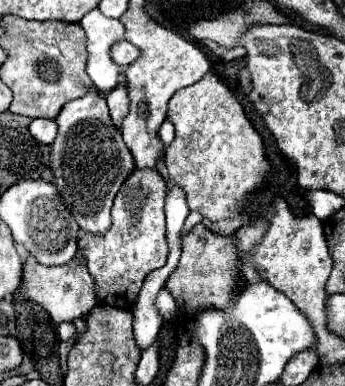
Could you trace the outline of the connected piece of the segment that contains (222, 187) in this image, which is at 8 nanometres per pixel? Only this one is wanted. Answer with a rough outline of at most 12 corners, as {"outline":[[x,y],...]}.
{"outline":[[213,72],[173,94],[165,152],[211,222],[269,170],[263,140]]}

